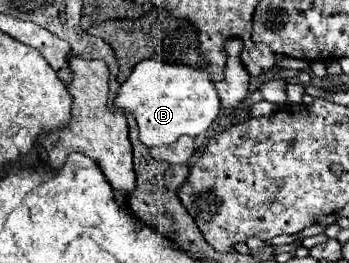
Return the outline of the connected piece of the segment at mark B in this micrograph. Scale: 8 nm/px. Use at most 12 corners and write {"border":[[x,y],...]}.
{"border":[[135,64],[115,104],[141,142],[205,132],[221,112],[209,70]]}

